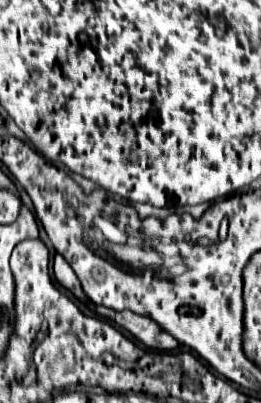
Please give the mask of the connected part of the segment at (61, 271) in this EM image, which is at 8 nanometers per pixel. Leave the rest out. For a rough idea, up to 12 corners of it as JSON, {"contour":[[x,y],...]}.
{"contour":[[54,255],[56,281],[72,291],[78,277],[62,255]]}

